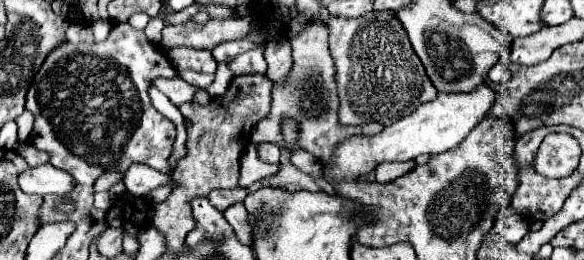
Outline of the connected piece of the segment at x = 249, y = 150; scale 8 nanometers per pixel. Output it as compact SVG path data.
M247 144L243 156L241 156L241 176L239 184L241 186L251 186L255 180L263 176L271 176L277 172L277 164L265 164L259 160L257 150L253 144Z

